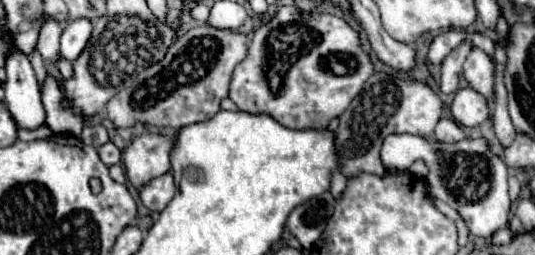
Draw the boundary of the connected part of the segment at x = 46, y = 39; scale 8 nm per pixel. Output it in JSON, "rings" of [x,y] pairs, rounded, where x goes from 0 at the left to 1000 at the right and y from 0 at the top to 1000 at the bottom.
{"rings":[[[86,75],[86,90],[79,90],[79,122],[71,129],[71,200],[82,224],[90,294],[101,294],[108,318],[116,318],[116,294],[101,263],[101,239],[112,216],[108,200],[112,200],[116,114],[120,114],[120,90],[108,90],[108,75]]]}

